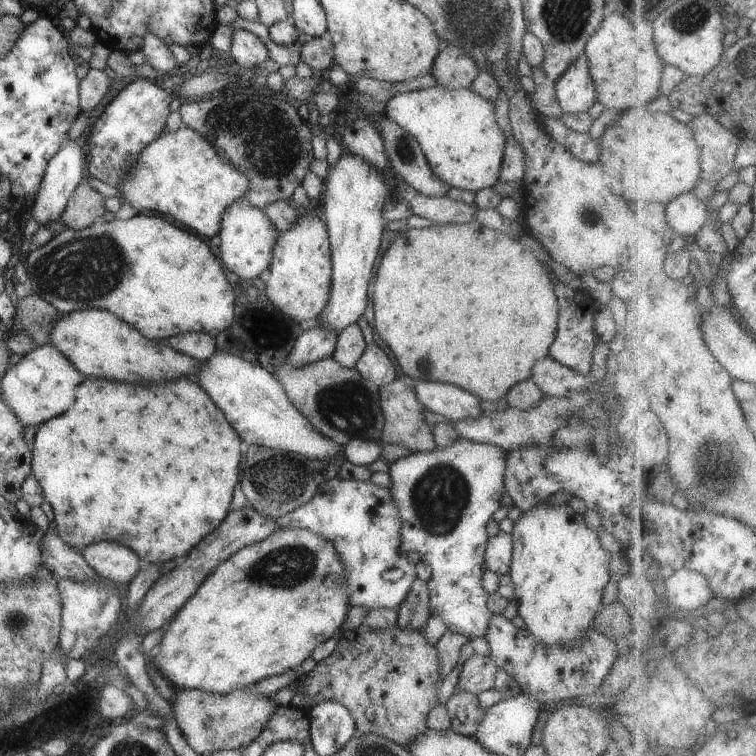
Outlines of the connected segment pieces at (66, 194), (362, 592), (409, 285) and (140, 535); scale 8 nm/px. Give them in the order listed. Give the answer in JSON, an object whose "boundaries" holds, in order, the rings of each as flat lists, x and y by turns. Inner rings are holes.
{"boundaries":[[[67,141,48,161,35,200,31,202,31,216,33,216,41,226,46,226,46,224,50,224,50,222,60,220,74,189,84,181,84,169,87,168,87,160,85,148,80,148,75,141]],[[340,477,323,482,318,486,317,493,306,504,300,505,292,512,277,518,277,523,282,529,310,529,316,534,322,535,325,540,333,542,346,569,350,607,363,606,367,609,371,608,371,610,377,608,397,610,408,596,413,582,417,579,416,564,421,560,421,556,402,547,402,521,397,502,389,488,382,488,370,479,361,481],[386,570,400,570,402,576,398,580,386,580,384,578]],[[475,219,462,224,436,223,425,228,410,227,400,232,399,236,392,241,376,270,374,292,372,292,375,312,373,330,386,342,386,346,392,352,392,356,396,358,396,364,400,366,400,370,412,379,426,378,431,381,450,383,470,391,480,400,500,400,512,385,531,378,532,365,549,354,550,345,555,339,559,306,555,295,555,281,551,274,548,274,544,265,536,259,531,249,524,247,524,243,520,239,510,238,509,235,500,231,480,225]],[[85,377,75,390,75,403,64,413,36,427,32,442,31,475,38,481,42,494,55,514,59,537,69,545,82,549,93,542,114,541,133,550,143,564,162,565,165,562,185,557,207,534,214,532,232,506,234,486,240,478,240,438,228,424,224,413,210,395,194,379,180,377,163,385,152,383,128,384,108,379]]]}

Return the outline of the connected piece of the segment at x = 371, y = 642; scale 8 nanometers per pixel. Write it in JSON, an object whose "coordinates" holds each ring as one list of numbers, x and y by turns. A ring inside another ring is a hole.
{"coordinates":[[362,624,356,630,336,634,334,652,317,662,312,672,303,675,303,694,310,707,322,701,336,701,345,706,354,717,358,734,375,734,397,742,404,748,414,737,428,730,427,714,439,704,438,693,442,686,441,660,435,645,426,638,424,628,405,629,397,624,387,629,373,629]]}

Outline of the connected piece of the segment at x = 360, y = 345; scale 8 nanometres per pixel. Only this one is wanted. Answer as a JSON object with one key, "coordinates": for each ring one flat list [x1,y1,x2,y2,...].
{"coordinates":[[349,324,339,332,336,348,333,352,334,360,337,360,346,368,354,369,356,363,364,354,366,345,362,330,358,327,358,324]]}

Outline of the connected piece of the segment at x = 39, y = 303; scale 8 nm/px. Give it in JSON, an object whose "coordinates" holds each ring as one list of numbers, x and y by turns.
{"coordinates":[[36,293,18,298,14,329,26,331,35,342,36,347,50,344,51,328,62,317,49,302]]}

